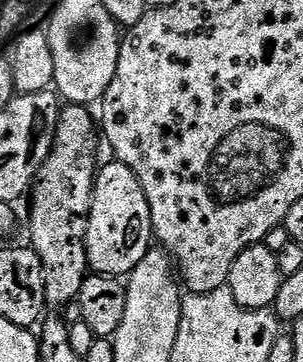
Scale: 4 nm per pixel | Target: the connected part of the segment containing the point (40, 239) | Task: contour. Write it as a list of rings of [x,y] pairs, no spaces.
[[[67,104],[60,111],[55,141],[51,152],[45,158],[38,176],[35,177],[31,200],[31,240],[30,247],[41,258],[45,274],[45,298],[53,309],[62,309],[79,299],[81,286],[89,275],[87,263],[87,219],[91,209],[91,195],[95,185],[95,136],[97,140],[97,120],[90,116],[88,109],[81,104]]]

